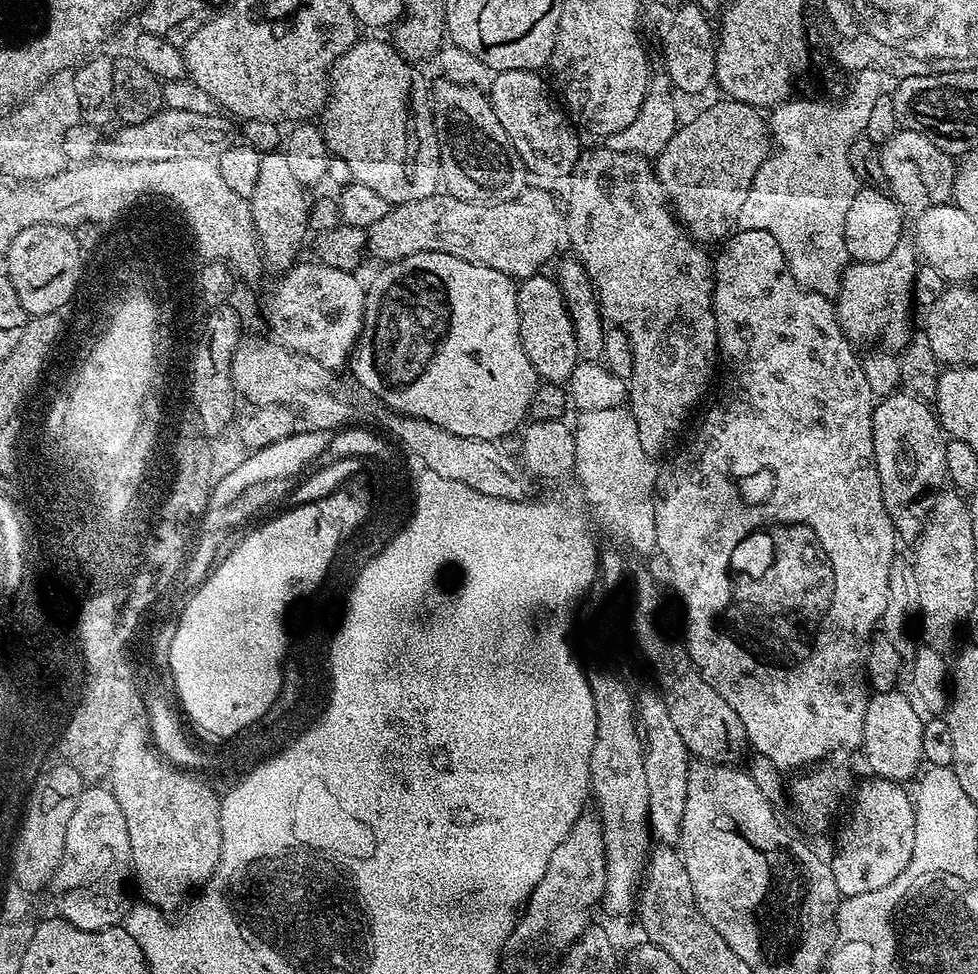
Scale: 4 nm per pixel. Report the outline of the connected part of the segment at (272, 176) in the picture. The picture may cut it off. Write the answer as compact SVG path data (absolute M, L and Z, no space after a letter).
M275 150L261 155L257 189L249 199L252 210L250 222L251 225L252 222L254 224L252 226L265 265L278 270L277 272L288 271L297 263L306 234L309 235L310 200L307 200L305 192L307 192L305 185L298 182L283 151Z

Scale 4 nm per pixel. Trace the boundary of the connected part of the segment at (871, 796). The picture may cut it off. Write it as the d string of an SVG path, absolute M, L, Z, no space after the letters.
M880 776L867 779L861 784L859 781L851 797L852 813L848 816L848 825L836 840L840 849L830 856L834 882L844 898L870 894L890 886L890 882L894 882L894 878L906 870L914 850L916 806L909 789L907 792L903 783L884 780Z

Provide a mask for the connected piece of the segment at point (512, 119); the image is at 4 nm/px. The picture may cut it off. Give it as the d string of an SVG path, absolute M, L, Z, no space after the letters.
M506 70L495 73L490 83L492 109L494 114L498 114L498 122L502 122L506 134L512 139L512 144L524 160L524 166L529 173L567 177L576 167L582 145L572 129L573 121L569 113L562 107L553 89L544 85L540 75L536 70Z

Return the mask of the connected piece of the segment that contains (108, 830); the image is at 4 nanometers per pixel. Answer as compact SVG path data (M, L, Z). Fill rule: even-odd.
M109 787L103 788L103 790L97 790L94 792L88 792L87 796L84 796L84 802L80 807L80 811L76 812L76 816L73 816L71 823L68 827L68 835L65 838L66 850L71 853L71 858L61 863L58 871L55 873L54 882L55 885L59 885L65 891L62 894L62 912L61 917L70 921L74 926L78 926L82 930L90 930L91 932L97 932L100 929L117 927L124 919L131 907L132 900L128 898L128 892L126 890L126 882L131 879L132 876L132 846L129 838L129 827L126 824L126 818L122 808L118 805L118 800L113 795Z

